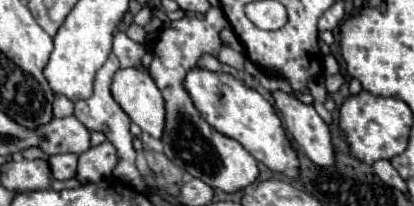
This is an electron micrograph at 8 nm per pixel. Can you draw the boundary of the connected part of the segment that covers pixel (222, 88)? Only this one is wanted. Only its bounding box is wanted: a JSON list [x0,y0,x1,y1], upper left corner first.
[183,68,297,178]

